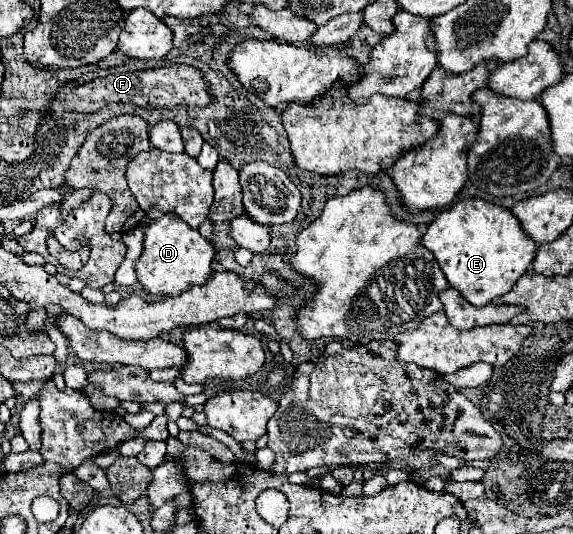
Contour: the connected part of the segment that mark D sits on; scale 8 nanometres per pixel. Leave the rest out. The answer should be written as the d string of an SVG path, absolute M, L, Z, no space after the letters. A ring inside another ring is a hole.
M164 214L144 228L144 252L136 264L136 276L150 296L176 296L190 286L202 286L212 276L216 250L196 228L184 224L176 214Z

